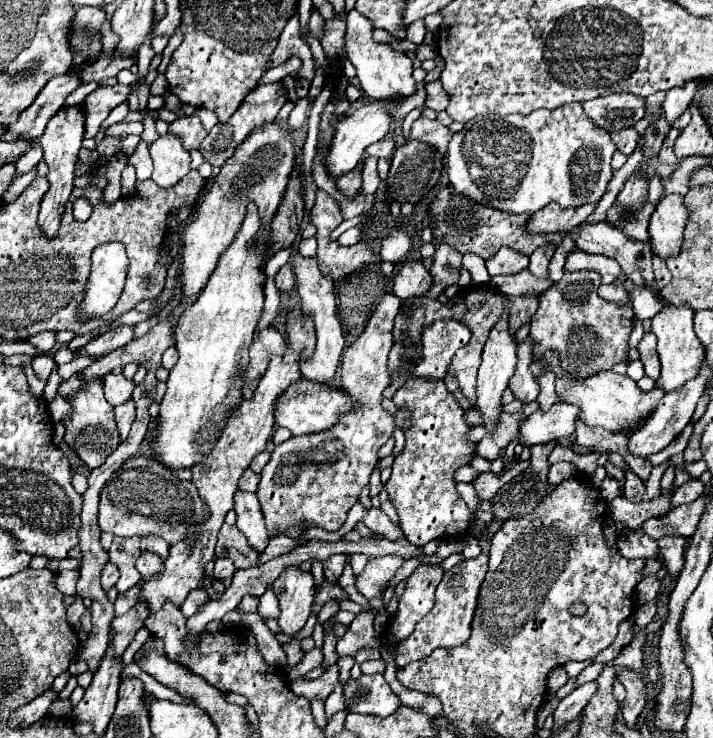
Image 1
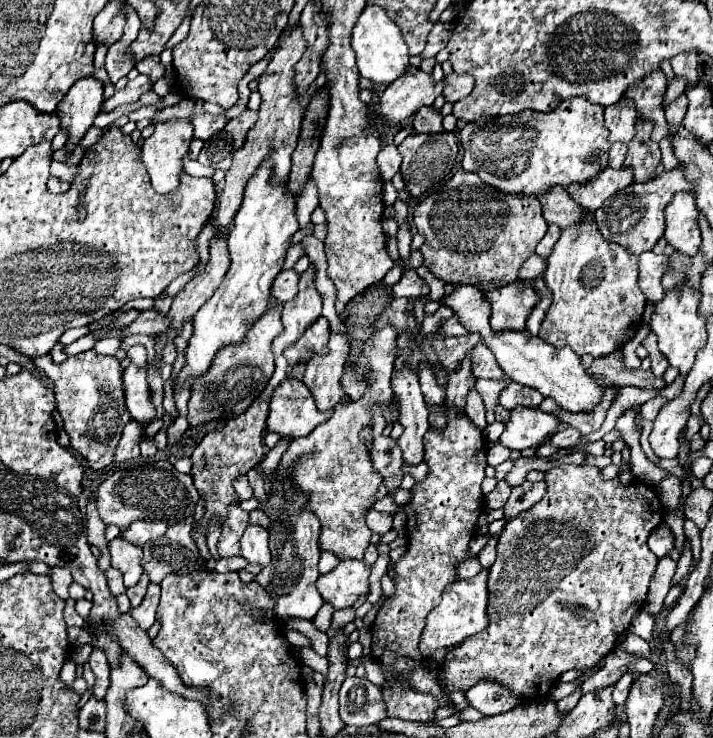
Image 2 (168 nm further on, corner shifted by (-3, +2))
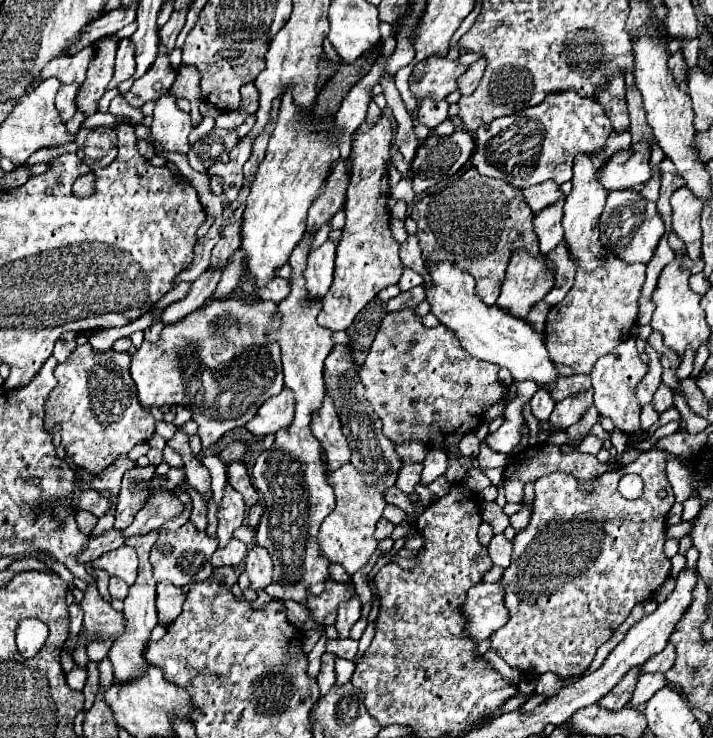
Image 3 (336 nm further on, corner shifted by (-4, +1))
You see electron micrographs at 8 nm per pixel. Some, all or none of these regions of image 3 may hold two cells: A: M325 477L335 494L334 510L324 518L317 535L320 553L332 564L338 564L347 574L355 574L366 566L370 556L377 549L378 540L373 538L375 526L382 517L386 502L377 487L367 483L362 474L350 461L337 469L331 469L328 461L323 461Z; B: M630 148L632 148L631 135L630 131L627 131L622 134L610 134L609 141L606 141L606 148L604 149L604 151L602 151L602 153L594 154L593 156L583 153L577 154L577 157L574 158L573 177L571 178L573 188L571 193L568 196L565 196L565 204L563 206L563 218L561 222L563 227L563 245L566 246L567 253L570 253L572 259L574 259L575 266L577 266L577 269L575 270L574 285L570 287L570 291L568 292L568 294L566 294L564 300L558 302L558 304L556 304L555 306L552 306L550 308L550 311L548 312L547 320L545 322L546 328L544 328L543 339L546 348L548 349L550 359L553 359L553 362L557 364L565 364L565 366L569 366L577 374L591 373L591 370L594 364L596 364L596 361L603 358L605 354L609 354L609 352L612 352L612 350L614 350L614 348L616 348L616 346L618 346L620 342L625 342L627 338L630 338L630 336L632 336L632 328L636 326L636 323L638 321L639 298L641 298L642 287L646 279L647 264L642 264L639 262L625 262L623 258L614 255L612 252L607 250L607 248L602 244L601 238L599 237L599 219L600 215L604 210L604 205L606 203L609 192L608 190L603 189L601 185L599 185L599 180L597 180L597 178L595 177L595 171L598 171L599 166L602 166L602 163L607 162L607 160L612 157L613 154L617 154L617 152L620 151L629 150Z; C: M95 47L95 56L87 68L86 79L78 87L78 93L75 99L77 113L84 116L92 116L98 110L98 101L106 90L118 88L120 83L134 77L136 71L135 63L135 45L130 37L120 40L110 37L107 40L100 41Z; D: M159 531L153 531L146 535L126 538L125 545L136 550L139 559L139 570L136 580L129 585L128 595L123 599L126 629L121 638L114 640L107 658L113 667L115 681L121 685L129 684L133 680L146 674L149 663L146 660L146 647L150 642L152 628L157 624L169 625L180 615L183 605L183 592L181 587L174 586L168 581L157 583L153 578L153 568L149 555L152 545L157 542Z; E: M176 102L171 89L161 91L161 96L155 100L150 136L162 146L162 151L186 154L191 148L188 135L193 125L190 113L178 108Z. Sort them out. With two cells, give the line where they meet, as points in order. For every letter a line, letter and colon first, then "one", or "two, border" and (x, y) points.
A: one
B: one
C: two, border (119, 40), (116, 44), (114, 55), (113, 74), (106, 86), (107, 89)
D: two, border (157, 583), (154, 605), (159, 622)
E: one

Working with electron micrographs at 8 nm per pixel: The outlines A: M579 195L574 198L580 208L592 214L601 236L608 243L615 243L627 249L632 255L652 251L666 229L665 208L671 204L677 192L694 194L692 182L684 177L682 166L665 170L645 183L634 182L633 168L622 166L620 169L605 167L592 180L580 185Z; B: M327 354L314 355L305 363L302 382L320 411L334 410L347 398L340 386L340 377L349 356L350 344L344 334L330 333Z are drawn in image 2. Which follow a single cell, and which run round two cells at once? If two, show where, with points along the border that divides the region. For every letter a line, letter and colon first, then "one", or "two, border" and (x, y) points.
A: two, border (634, 182), (614, 192), (592, 214)
B: one

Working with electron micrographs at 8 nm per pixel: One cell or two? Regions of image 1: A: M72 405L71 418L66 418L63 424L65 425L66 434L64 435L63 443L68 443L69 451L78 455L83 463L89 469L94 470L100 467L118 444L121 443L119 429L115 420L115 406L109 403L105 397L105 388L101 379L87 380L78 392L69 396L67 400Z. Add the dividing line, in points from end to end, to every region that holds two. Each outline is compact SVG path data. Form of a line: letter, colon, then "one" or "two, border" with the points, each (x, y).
A: one

